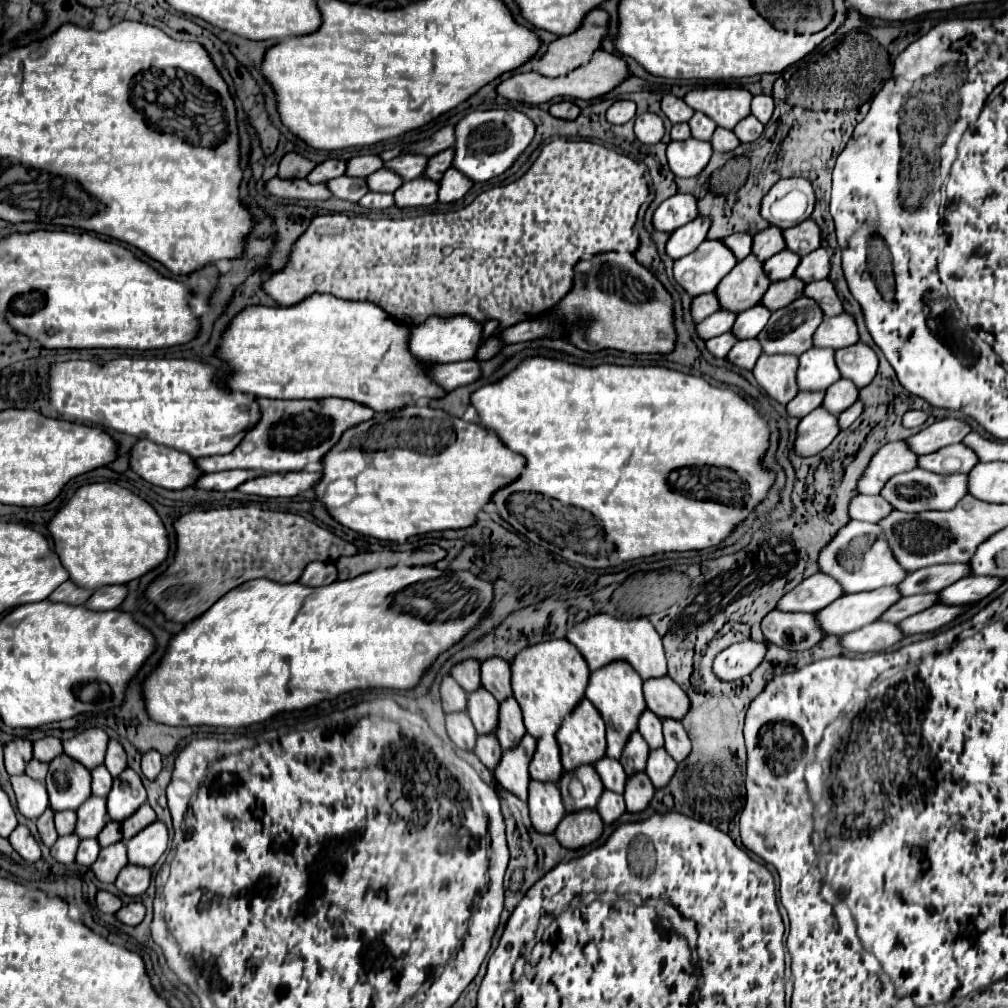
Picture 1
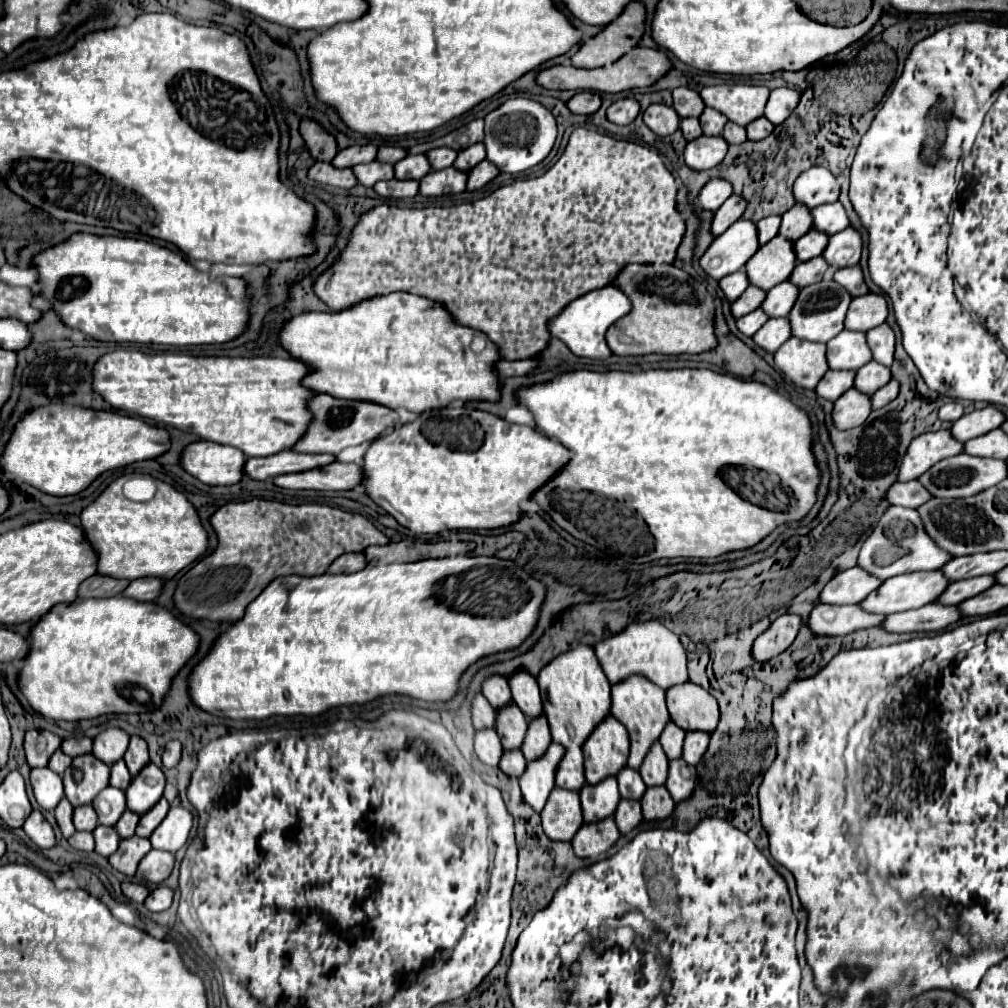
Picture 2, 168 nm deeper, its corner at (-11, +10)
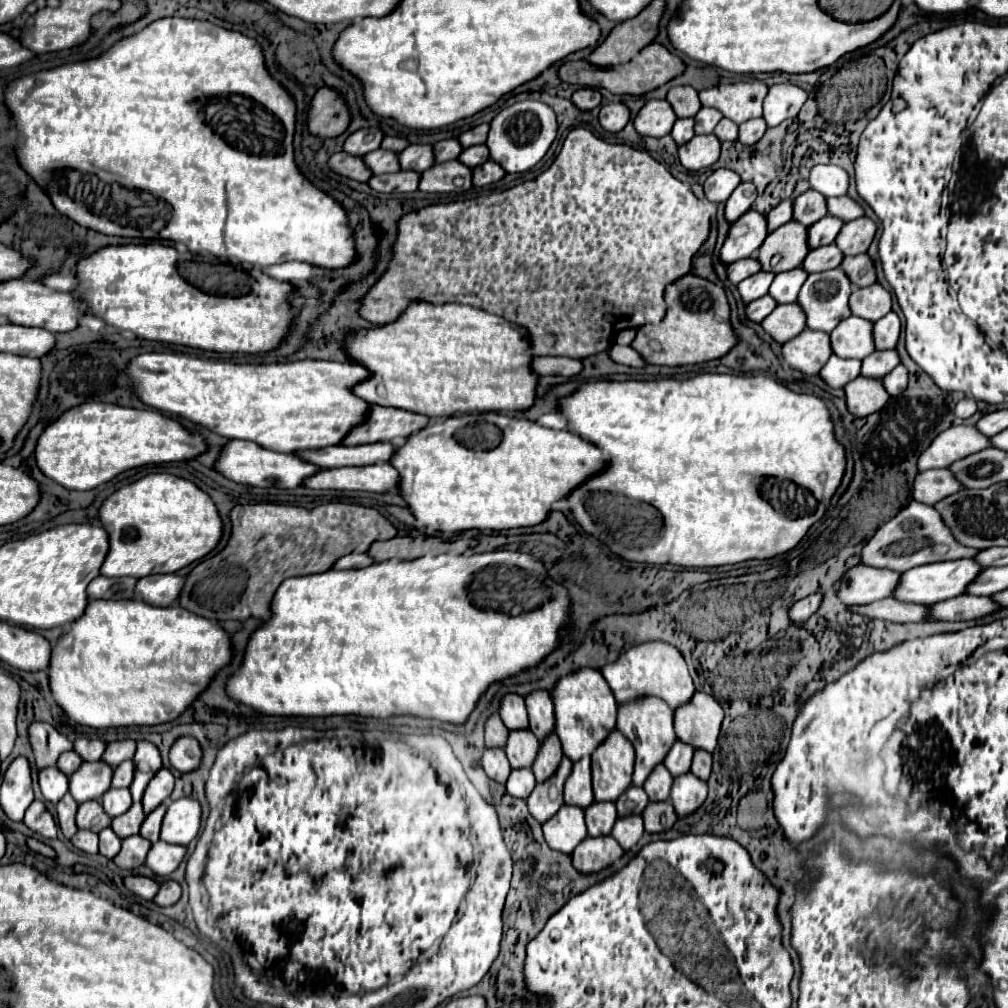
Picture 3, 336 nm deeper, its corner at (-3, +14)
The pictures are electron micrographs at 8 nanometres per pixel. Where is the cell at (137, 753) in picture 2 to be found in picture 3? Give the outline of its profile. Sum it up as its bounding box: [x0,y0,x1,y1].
[129,741,161,801]

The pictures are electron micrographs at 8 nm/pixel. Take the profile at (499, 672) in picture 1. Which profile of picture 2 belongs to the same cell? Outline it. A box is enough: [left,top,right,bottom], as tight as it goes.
[509,671,543,719]

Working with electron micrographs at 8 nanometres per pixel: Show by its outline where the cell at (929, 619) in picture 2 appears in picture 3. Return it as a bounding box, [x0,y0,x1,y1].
[927,595,999,621]

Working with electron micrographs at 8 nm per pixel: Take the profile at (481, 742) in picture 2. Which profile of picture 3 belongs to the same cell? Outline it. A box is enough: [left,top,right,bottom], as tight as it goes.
[481,747,511,783]

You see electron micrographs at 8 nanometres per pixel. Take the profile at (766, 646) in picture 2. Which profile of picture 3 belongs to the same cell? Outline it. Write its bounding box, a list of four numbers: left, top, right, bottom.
[789,593,821,625]

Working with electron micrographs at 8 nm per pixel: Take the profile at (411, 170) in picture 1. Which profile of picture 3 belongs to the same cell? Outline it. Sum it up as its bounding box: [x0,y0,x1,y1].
[433,139,463,163]

